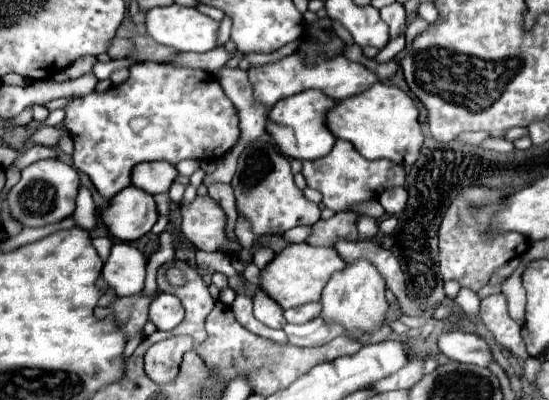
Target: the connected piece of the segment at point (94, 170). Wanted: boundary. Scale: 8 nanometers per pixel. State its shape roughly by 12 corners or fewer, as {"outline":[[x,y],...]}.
{"outline":[[154,61],[68,103],[74,165],[110,201],[142,161],[220,159],[212,75]]}

